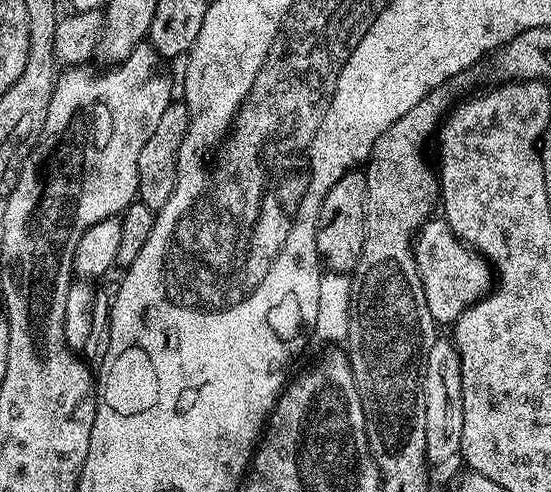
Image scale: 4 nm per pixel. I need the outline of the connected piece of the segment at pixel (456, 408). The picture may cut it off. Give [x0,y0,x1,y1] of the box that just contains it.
[422,338,464,465]

